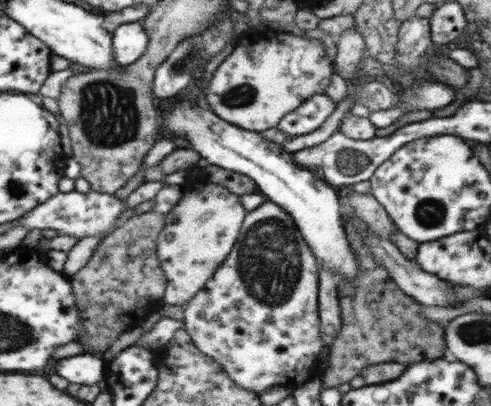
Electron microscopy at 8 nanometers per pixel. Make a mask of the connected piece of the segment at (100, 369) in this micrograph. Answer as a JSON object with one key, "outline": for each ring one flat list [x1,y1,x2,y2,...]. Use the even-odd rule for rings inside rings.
{"outline":[[83,354,72,357,72,359,66,358,58,361,56,373,70,383,96,385,102,379,106,379,106,365,102,357]]}

